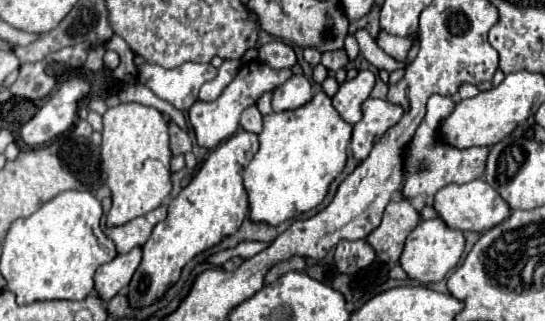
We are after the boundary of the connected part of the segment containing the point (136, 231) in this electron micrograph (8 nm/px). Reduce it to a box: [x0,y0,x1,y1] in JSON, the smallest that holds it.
[102,204,168,254]

